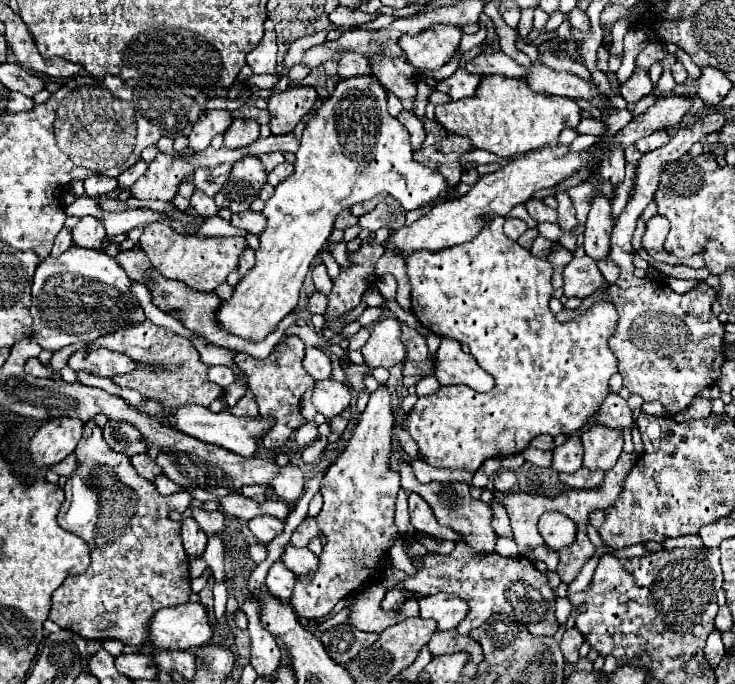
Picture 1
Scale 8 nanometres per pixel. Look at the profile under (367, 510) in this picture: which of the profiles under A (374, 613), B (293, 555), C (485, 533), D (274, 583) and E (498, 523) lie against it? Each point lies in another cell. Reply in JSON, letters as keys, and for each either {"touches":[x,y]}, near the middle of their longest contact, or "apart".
{"A":{"touches":[365,586]},"B":{"touches":[312,570]},"C":{"touches":[400,479]},"D":{"touches":[292,587]},"E":"apart"}

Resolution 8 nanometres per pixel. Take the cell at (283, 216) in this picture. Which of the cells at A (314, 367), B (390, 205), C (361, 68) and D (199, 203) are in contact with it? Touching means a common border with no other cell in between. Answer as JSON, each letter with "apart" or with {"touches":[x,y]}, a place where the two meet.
{"A":"apart","B":{"touches":[398,201]},"C":{"touches":[357,76]},"D":"apart"}

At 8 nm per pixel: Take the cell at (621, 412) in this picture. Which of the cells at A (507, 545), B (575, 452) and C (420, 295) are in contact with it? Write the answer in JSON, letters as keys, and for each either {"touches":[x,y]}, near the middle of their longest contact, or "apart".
{"A":"apart","B":"apart","C":{"touches":[599,406]}}

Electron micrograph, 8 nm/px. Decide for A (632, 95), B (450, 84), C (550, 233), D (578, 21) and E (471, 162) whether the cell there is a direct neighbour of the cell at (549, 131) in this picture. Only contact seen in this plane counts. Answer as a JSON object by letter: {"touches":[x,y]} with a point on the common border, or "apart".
{"A":"apart","B":{"touches":[473,95]},"C":"apart","D":"apart","E":{"touches":[492,152]}}

